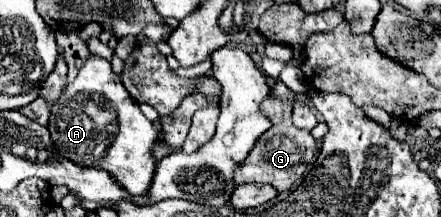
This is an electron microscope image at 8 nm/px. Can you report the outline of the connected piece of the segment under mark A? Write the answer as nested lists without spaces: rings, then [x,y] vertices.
[[[90,56],[86,60],[78,78],[66,84],[62,96],[52,104],[48,130],[56,150],[68,156],[68,160],[82,168],[104,168],[130,196],[148,194],[152,172],[156,172],[152,150],[162,140],[162,130],[140,112],[138,102],[132,100],[120,78],[112,72],[108,60],[100,56]]]

